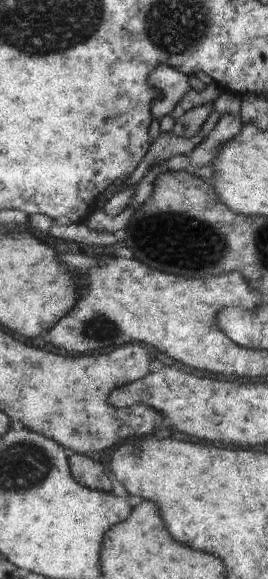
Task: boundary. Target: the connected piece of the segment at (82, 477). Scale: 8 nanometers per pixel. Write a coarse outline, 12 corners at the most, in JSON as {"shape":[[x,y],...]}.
{"shape":[[82,454],[68,458],[76,482],[114,490],[100,462]]}

